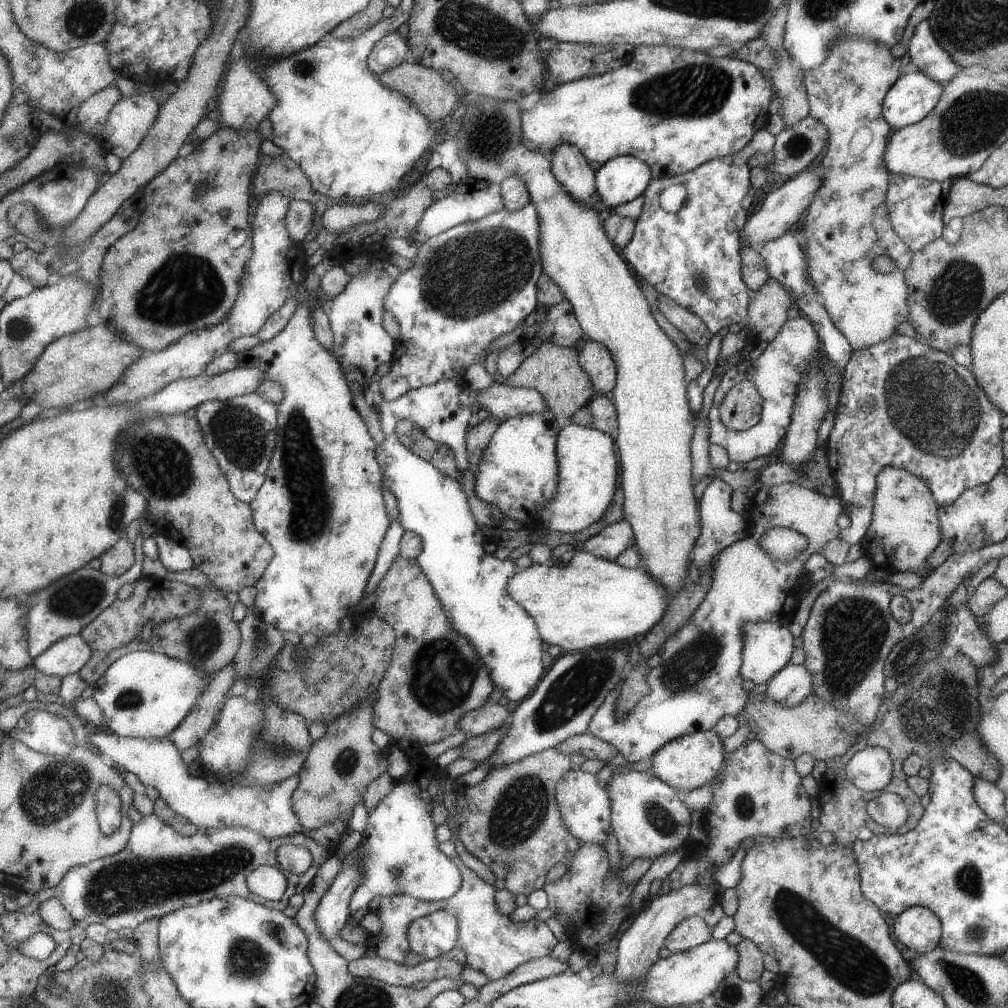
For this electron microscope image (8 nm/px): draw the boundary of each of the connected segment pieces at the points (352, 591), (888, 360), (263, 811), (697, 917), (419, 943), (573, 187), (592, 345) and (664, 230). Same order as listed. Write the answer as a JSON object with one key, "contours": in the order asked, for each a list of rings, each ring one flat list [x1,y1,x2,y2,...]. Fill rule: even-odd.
{"contours":[[[301,297,297,302,296,309,293,311,286,327,273,338,261,341,253,346,245,354,237,353,236,358,239,359,239,365,244,362,253,363,253,366,263,370,263,380,274,380,281,385,283,398,276,404,278,414,276,418,276,444,272,452,272,458,268,462,267,480,260,486,259,492,256,494,255,500,249,503,252,509,252,521,255,523,256,529,264,535,268,543,275,551,273,558,269,561,267,568,264,570,263,576,256,582,255,598,253,610,256,617,271,626,276,626,277,630,283,632,295,632,300,637,306,632,314,634,317,638,328,637,330,634,340,632,340,620,343,616,352,616,355,606,363,596,367,578,373,570,375,558,377,558,377,550,385,537,385,530,388,530,389,518,383,506,383,498,381,498,381,470,377,466,376,461,376,445,368,428,356,411,352,403,352,394,349,390,344,371,340,367,338,360,317,342,312,329,311,303,307,298]],[[896,332,886,338,883,342,862,348,861,350,852,350,852,356,848,360,847,366,842,372,838,402,833,410,834,421,827,440,824,443,826,459,833,482,837,488,837,497,842,504,842,510,848,514,851,524,844,529,840,529,837,538,845,541,847,544,862,542,867,535,868,526,872,522,872,509,875,508,875,490,877,474,881,473,887,466,905,469,914,474,921,480,928,483,928,489,932,491,933,498,939,507,951,505,965,489,971,489,974,486,989,482,996,476,1001,466,1001,416,1003,413,987,398,984,390,979,386,969,368,961,366,951,356,949,352,938,351,930,347,928,343,921,340,915,340,905,335,898,335]],[[100,728,93,732,89,741,110,761,116,762,121,769,134,774,144,787,153,786,158,796,171,810,184,816,197,828,245,827,257,831,269,840,302,834,320,845,325,845,331,840,338,840,346,827,342,819,335,819,318,829,306,829,301,826,291,808,290,799,298,785,298,775,293,775,273,785,223,786,211,783,209,778,203,776,192,776,181,761,176,746,169,738,120,737,107,728]],[[695,914,677,923,677,926,668,934,664,947,669,952,680,953,699,946,708,941,711,936,712,927,702,919,701,914]],[[447,911,417,917,407,928,408,946,425,961,435,958,456,946,457,927,456,918]],[[572,144,559,145,552,150,550,171,568,195,578,203,589,205,595,203,598,196,594,187,594,171,587,166,586,158]],[[585,342,578,354,578,363,592,380,595,394,604,395,616,385,615,362,600,342]],[[765,128,759,129,752,136,747,146,736,153,714,158,704,162,695,169,680,175,673,175,665,178,651,178,647,188,644,190,643,210,635,220,635,232,632,240,621,250,629,266,633,266,633,272,641,279,645,279,659,295,670,298,674,303,682,306,685,310,692,312,707,327,712,335,721,328,737,322,741,324,743,338,750,338,748,327,749,290,741,280,739,272,739,228,744,226,743,214,747,218,747,208,751,206,751,182,749,182,749,166,747,158,762,150,767,155,773,146,773,136,765,132],[671,184,683,184,687,190,687,196,683,206,674,213,667,212,659,206,659,194,663,188]]]}

